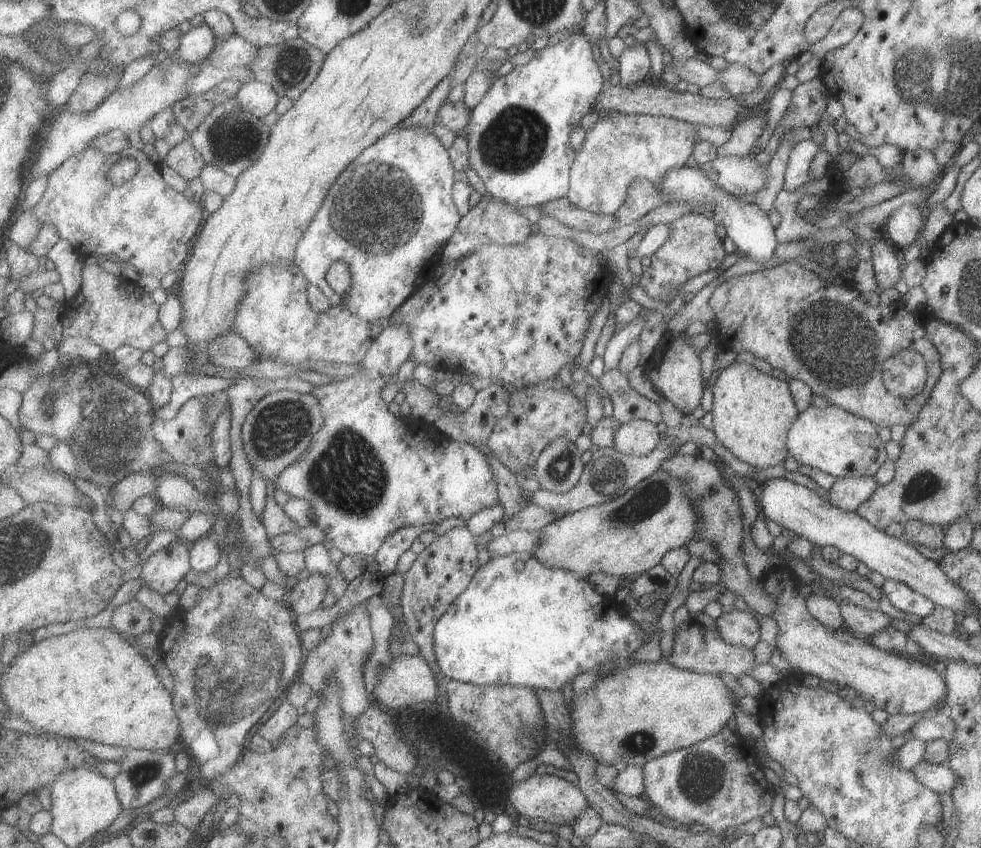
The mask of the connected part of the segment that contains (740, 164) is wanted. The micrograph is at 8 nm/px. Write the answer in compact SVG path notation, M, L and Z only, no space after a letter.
M752 156L717 157L699 168L730 195L754 195L764 187L767 178L767 166L761 166Z

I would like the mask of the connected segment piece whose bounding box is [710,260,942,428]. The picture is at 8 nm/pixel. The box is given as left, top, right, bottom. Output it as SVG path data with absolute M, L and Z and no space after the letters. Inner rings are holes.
M795 260L785 262L775 268L766 268L759 272L751 274L742 274L742 276L734 276L728 278L726 281L722 280L721 284L714 290L712 297L710 298L710 307L714 310L718 328L720 328L720 334L724 336L726 340L726 346L732 348L736 354L742 353L743 351L749 351L756 356L756 359L762 359L772 365L772 369L778 369L786 373L786 376L791 379L797 379L810 386L810 389L814 392L814 395L818 397L826 397L830 404L841 407L843 410L854 414L855 416L870 420L876 426L883 425L884 427L892 427L897 424L910 425L916 421L916 417L920 413L920 410L924 407L930 393L932 392L933 386L938 382L942 373L938 350L934 348L934 344L928 340L926 330L922 324L918 324L918 320L915 317L914 312L908 311L900 301L894 301L889 306L869 306L861 300L861 295L854 286L852 280L846 280L840 286L834 286L827 283L826 280L820 278L814 272L806 270L800 266L800 263L796 264ZM901 349L914 349L920 355L924 356L925 364L927 365L927 382L925 388L913 398L902 399L890 395L886 388L883 386L881 378L881 365L890 357L893 356L897 351Z

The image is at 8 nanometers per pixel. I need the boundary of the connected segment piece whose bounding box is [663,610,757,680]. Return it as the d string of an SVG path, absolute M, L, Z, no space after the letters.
M704 610L698 614L690 614L688 622L681 625L674 636L673 653L668 658L663 658L673 666L696 673L712 673L716 675L730 674L734 679L749 675L756 666L756 656L752 649L747 647L727 644L719 634L715 620L706 617Z

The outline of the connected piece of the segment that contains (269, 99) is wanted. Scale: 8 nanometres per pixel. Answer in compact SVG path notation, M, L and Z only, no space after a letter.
M257 80L244 85L238 98L244 109L254 112L262 119L273 114L282 100L276 88Z

